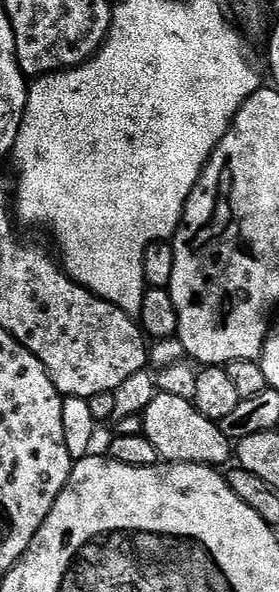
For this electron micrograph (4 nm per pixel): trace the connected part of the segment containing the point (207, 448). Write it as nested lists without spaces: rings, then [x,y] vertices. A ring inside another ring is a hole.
[[[156,391],[153,402],[141,414],[143,435],[153,442],[160,461],[173,464],[206,464],[223,466],[227,459],[232,459],[233,442],[221,434],[216,421],[205,418],[186,395],[178,396],[175,392]]]

